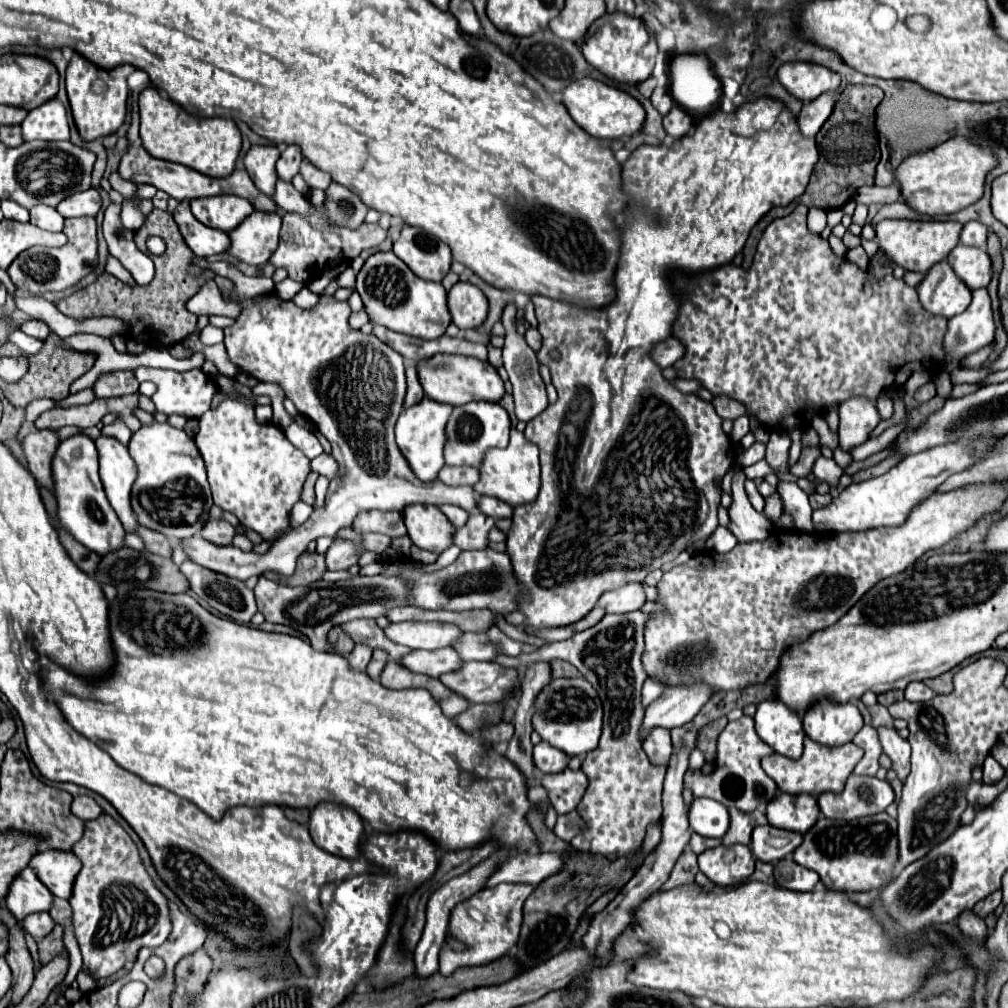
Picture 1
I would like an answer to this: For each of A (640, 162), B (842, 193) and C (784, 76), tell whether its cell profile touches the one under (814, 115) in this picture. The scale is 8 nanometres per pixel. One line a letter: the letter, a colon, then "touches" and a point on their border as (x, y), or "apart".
A: touches (801, 131)
B: touches (828, 116)
C: touches (821, 94)

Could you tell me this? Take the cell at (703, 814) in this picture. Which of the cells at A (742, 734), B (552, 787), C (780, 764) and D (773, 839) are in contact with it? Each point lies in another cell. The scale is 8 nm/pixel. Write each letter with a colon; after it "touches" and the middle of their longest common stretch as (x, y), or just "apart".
A: touches (713, 800)
B: apart
C: apart
D: apart

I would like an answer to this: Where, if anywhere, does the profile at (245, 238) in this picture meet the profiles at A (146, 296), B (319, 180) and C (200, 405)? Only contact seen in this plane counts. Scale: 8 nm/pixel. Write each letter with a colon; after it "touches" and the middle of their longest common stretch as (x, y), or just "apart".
A: apart
B: apart
C: apart

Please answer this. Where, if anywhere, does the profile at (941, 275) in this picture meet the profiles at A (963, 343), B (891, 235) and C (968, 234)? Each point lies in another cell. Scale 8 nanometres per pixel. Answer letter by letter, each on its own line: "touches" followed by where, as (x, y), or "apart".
A: touches (966, 308)
B: touches (935, 263)
C: apart

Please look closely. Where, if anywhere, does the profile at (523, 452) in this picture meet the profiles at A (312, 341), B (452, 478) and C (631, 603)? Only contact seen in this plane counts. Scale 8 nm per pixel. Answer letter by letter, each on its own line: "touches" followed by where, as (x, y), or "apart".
A: touches (475, 490)
B: touches (479, 477)
C: apart

